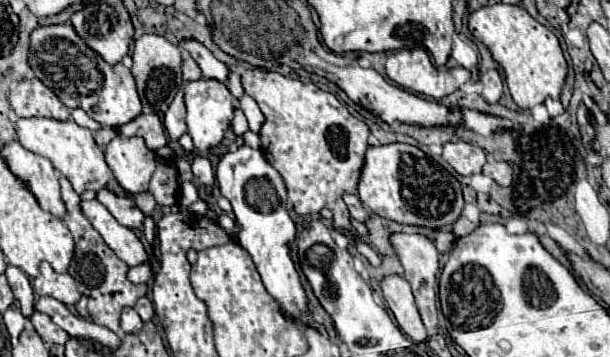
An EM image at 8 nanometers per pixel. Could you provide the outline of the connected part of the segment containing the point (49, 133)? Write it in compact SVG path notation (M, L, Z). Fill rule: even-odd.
M18 119L16 121L16 135L18 143L38 155L44 155L46 159L52 161L54 169L64 175L72 189L80 195L86 189L100 191L108 179L110 179L110 169L104 161L102 149L94 143L92 133L86 127L76 125L74 121L56 121L56 119Z

